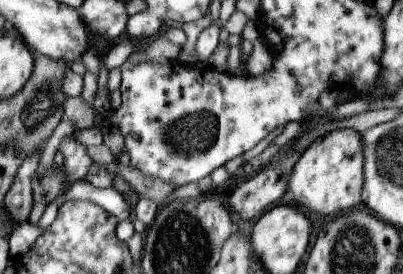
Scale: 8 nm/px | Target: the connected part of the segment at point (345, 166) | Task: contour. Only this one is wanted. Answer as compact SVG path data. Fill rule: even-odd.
M341 128L316 139L306 148L301 159L293 168L286 191L291 193L295 206L331 217L341 211L357 207L362 201L363 181L363 139L361 133L351 128Z

